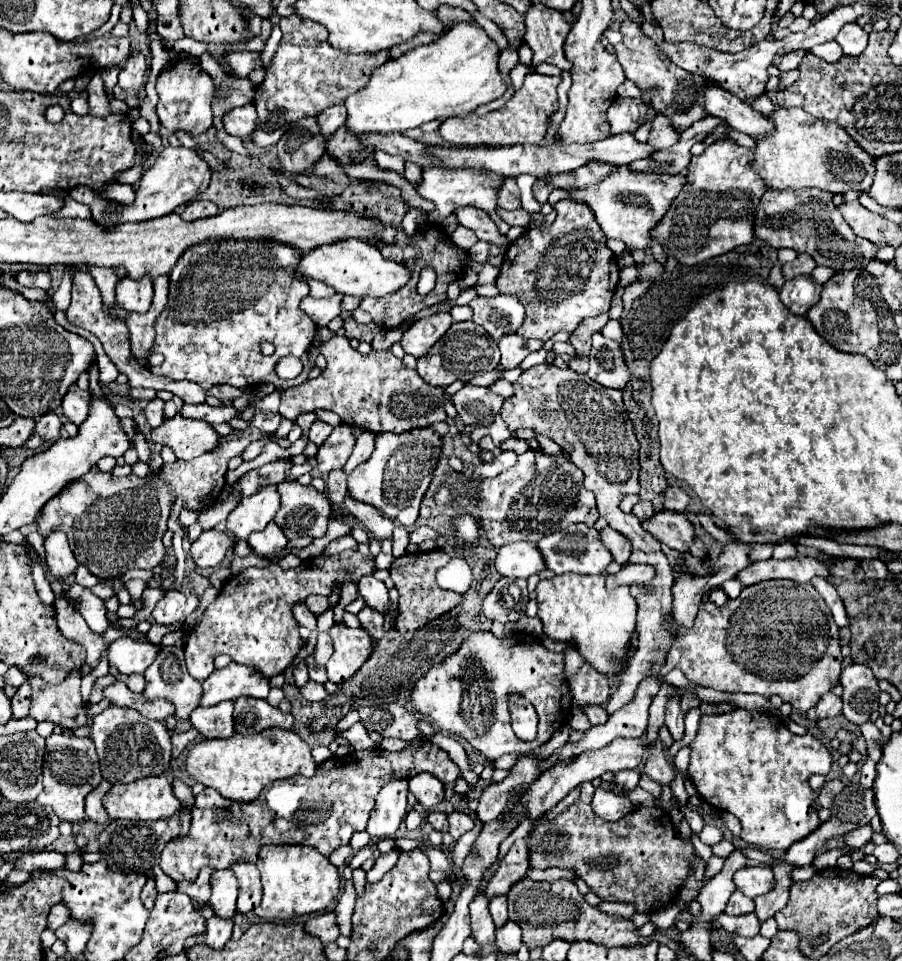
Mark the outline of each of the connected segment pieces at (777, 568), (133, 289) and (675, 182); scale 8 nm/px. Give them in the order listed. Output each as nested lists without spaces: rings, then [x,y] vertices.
[[[790,558],[790,560],[760,560],[744,568],[744,572],[736,574],[736,580],[742,582],[742,586],[760,584],[766,580],[794,580],[800,584],[808,584],[814,576],[828,576],[830,566],[818,562],[816,558]]]
[[[148,276],[140,280],[120,278],[116,284],[116,306],[128,312],[144,314],[152,304],[152,280]]]
[[[588,164],[578,168],[576,172],[564,172],[556,176],[546,176],[544,180],[552,182],[554,188],[576,186],[580,190],[570,192],[572,200],[584,200],[590,204],[602,232],[608,238],[620,238],[626,242],[628,250],[642,250],[650,242],[650,230],[662,220],[664,212],[670,208],[672,200],[682,190],[686,178],[682,174],[676,176],[656,176],[644,172],[630,172],[628,166],[612,166],[612,164]]]

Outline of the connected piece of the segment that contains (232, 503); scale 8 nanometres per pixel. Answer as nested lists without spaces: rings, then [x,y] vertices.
[[[238,482],[233,484],[233,495],[227,498],[224,502],[217,501],[216,504],[201,510],[197,521],[203,527],[203,530],[208,530],[211,527],[216,527],[224,523],[232,510],[238,505],[242,498],[242,494],[238,489]]]

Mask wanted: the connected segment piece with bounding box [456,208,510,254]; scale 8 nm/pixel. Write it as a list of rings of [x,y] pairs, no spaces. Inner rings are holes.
[[[458,208],[456,216],[458,216],[458,222],[462,226],[470,228],[480,240],[496,244],[502,254],[508,250],[508,244],[510,244],[508,238],[498,232],[496,224],[490,220],[490,216],[486,212],[480,212],[476,208]]]

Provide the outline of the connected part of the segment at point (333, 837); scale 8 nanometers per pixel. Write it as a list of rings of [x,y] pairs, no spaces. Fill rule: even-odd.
[[[414,740],[410,748],[400,752],[374,748],[352,752],[344,758],[334,756],[322,762],[312,778],[294,776],[278,782],[278,786],[284,786],[284,804],[280,806],[280,812],[272,812],[260,798],[248,804],[236,804],[216,790],[204,788],[196,796],[192,808],[190,834],[166,844],[160,866],[176,882],[194,882],[204,866],[230,868],[234,862],[256,862],[258,850],[266,844],[304,844],[314,846],[322,856],[328,856],[332,850],[346,846],[354,832],[366,828],[376,794],[384,784],[390,780],[412,778],[420,772],[430,772],[442,784],[454,782],[460,774],[458,766],[440,746],[430,740]],[[292,832],[296,838],[292,838]]]

